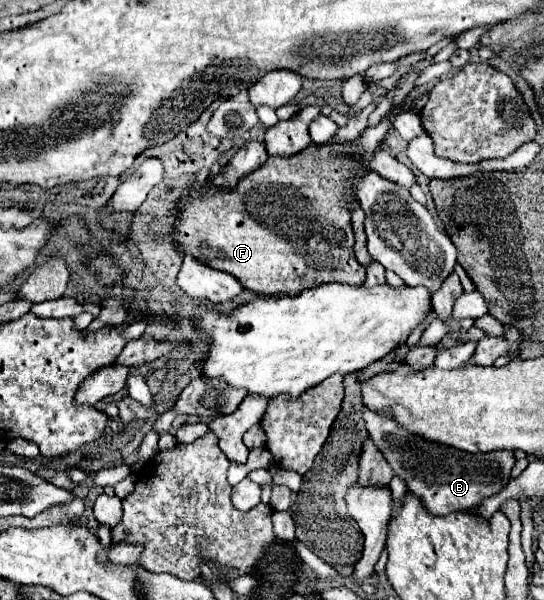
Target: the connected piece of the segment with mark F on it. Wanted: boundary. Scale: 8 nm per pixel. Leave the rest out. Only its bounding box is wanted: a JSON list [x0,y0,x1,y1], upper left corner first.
[175,144,365,296]

